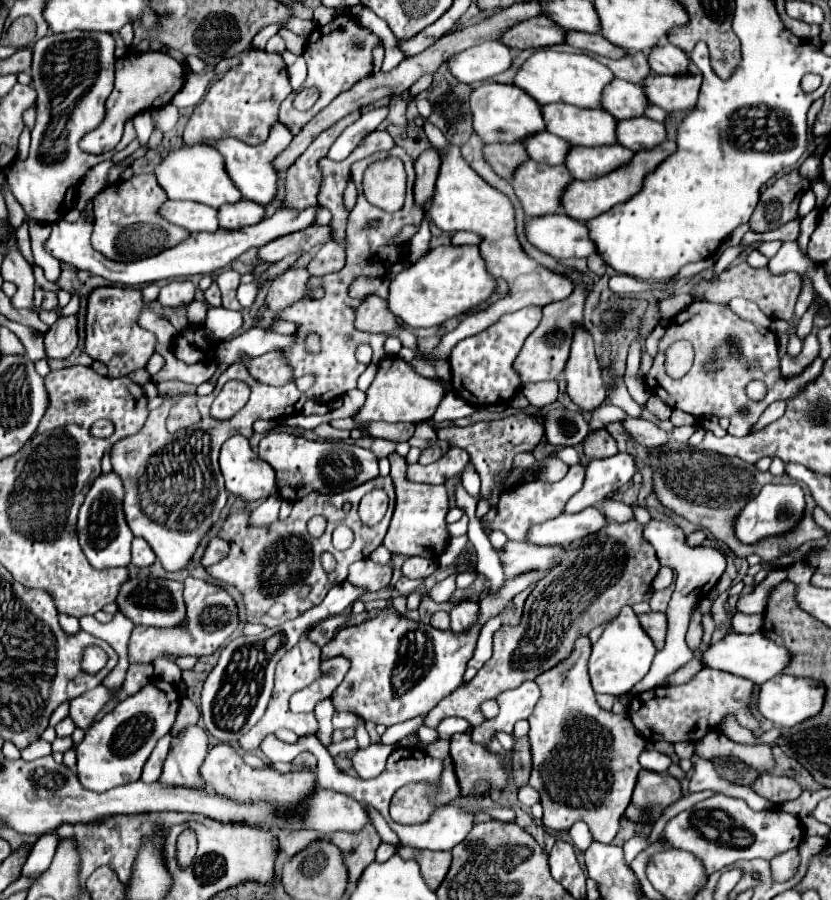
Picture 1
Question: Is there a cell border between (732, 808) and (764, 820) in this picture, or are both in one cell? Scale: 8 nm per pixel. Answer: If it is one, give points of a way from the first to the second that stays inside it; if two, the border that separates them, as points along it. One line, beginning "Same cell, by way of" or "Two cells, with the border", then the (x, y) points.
Same cell, by way of (748, 820)

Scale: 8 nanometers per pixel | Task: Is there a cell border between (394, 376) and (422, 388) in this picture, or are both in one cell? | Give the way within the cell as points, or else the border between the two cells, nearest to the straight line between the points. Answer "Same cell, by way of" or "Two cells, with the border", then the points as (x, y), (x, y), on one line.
Same cell, by way of (408, 388)

